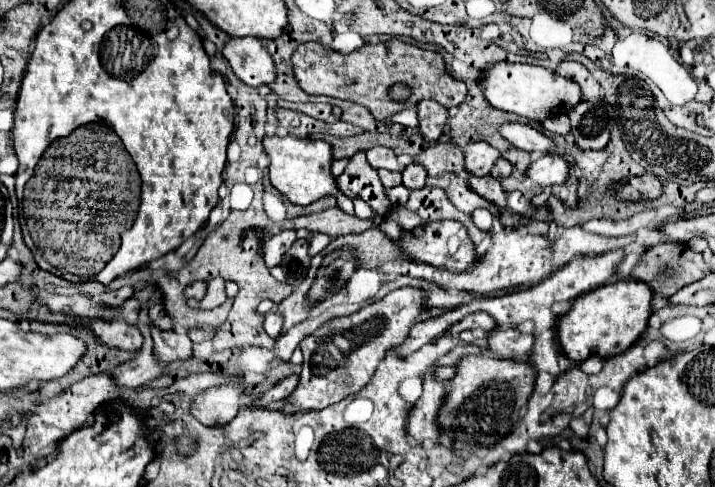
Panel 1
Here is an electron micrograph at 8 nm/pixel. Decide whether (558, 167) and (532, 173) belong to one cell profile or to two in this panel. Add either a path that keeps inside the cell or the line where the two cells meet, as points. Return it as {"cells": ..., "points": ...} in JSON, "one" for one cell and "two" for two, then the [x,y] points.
{"cells":"one","points":[[545,173]]}

